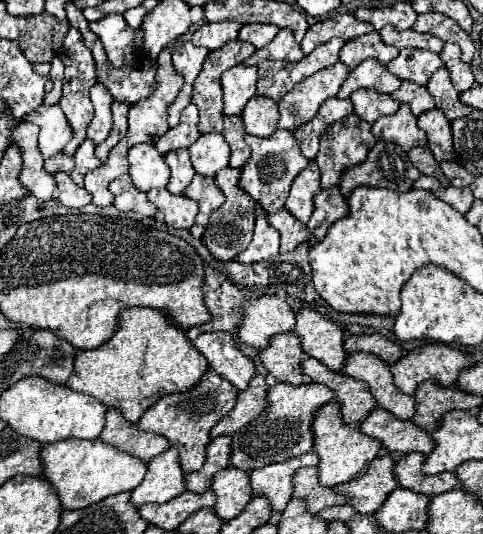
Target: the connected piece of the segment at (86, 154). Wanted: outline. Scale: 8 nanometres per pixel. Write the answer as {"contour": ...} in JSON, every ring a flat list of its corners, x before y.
{"contour":[[85,140,75,152,75,168,71,172,71,178,79,186,83,186,83,178,87,172,101,166,101,160,93,154,93,150,95,150,95,144,91,140]]}

